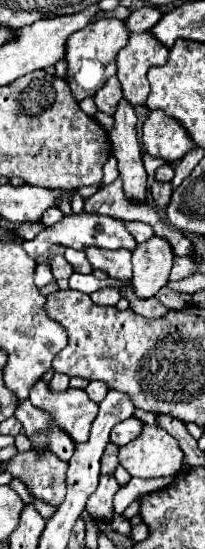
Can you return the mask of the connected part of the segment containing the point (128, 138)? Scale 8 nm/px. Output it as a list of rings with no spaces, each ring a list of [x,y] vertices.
[[[121,97],[117,113],[113,115],[115,123],[109,131],[111,155],[119,163],[119,177],[123,179],[125,195],[137,201],[145,201],[145,179],[147,173],[141,161],[141,147],[137,141],[137,115],[133,105]]]

